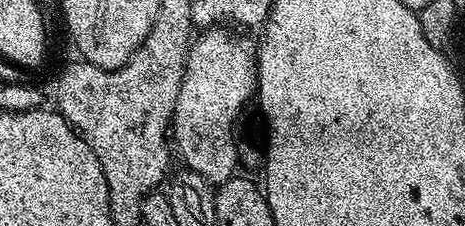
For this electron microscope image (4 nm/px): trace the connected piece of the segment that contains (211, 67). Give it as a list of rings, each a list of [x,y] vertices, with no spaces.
[[[213,27],[203,30],[191,42],[170,130],[179,160],[181,157],[187,168],[214,187],[237,172],[238,138],[232,134],[232,124],[256,93],[257,42],[253,38],[251,41],[248,37],[232,37],[231,31],[228,27]]]

